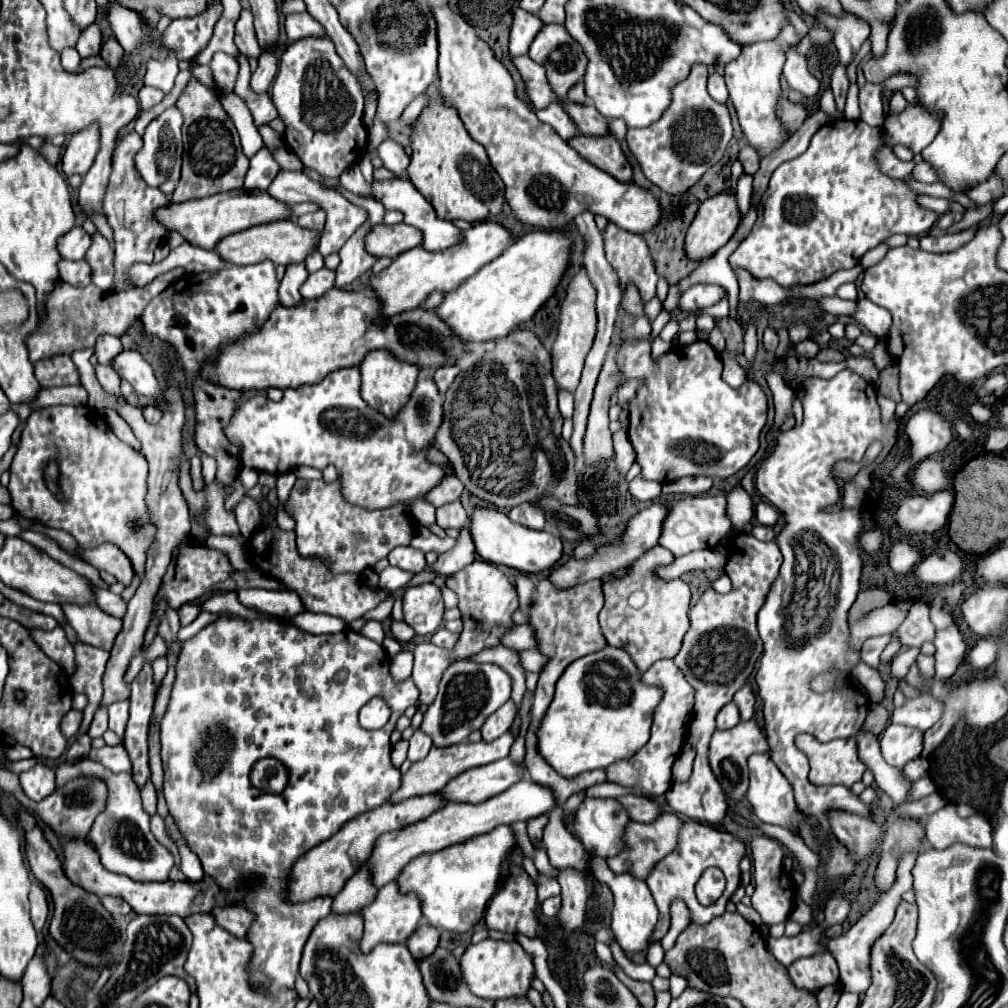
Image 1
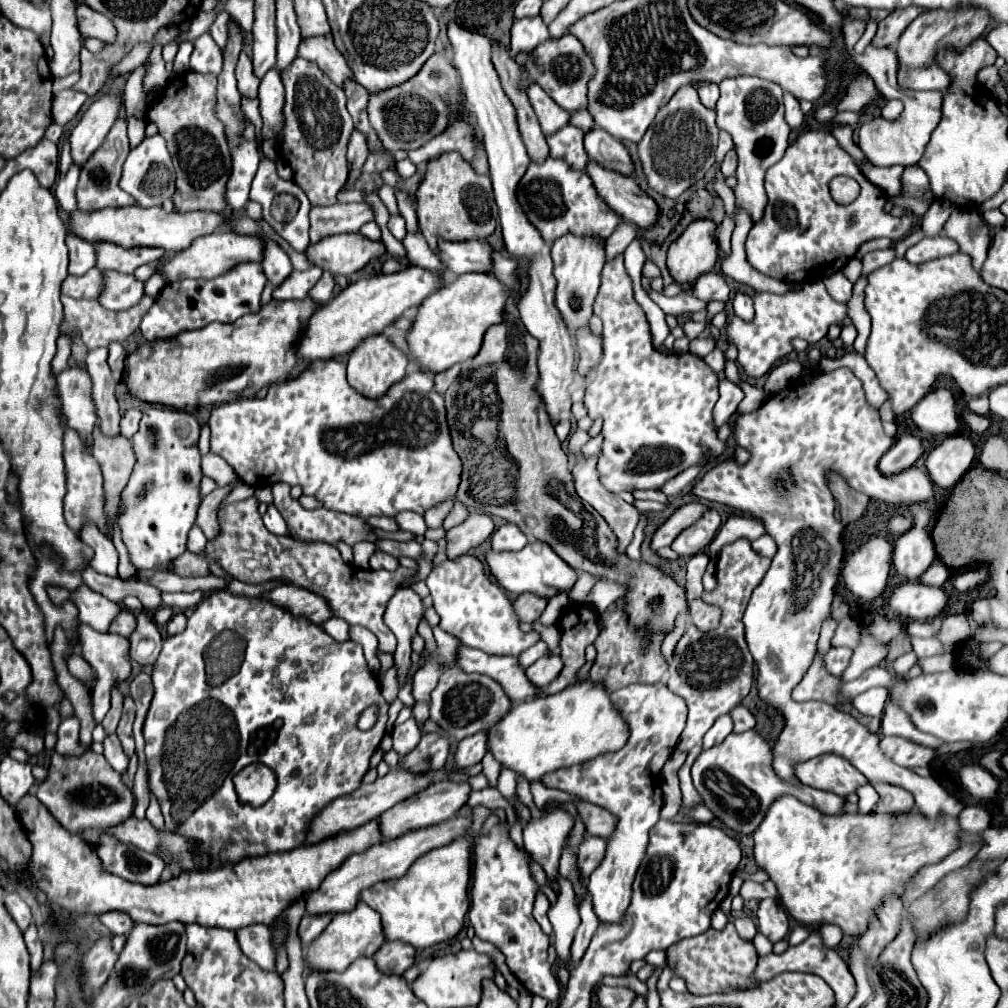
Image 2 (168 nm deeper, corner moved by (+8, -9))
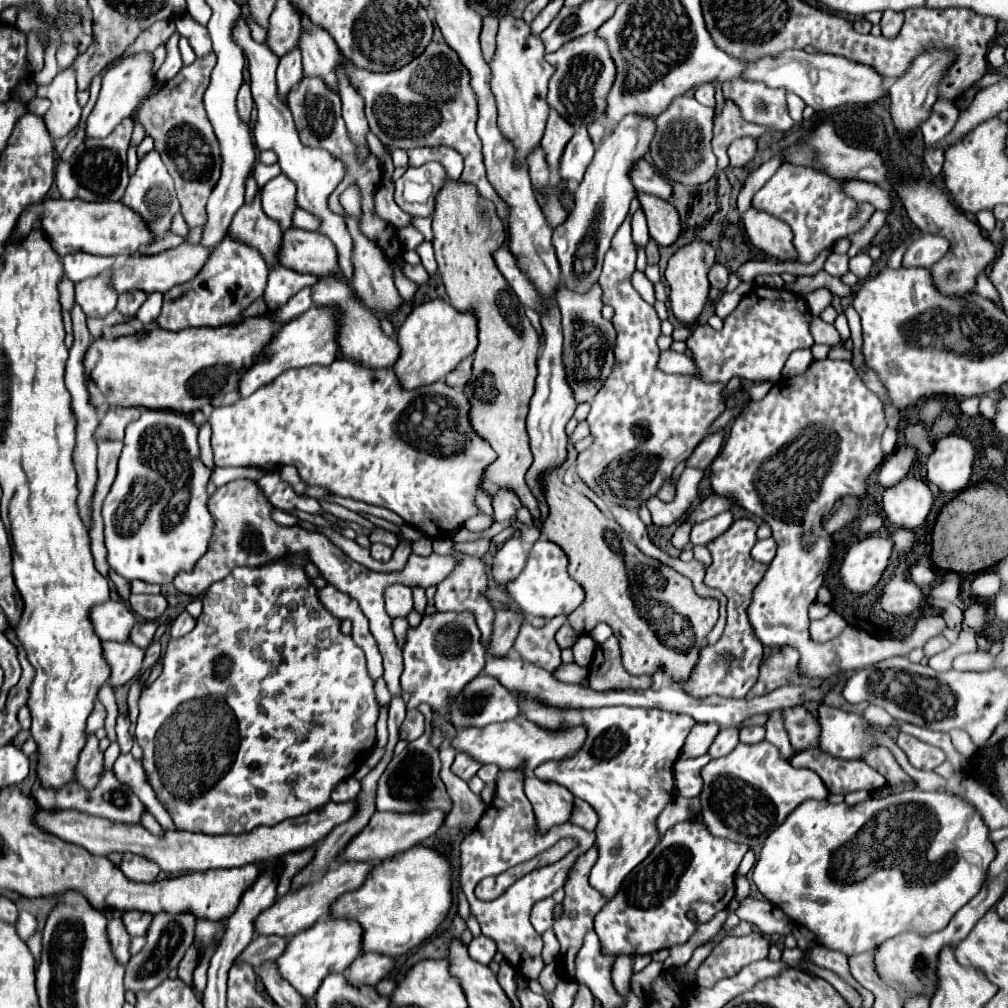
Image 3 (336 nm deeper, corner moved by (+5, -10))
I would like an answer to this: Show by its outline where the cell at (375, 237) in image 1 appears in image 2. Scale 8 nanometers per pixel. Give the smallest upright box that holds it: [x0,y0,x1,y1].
[306,234,386,276]

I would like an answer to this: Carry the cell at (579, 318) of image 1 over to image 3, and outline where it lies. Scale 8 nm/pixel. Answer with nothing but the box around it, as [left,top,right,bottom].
[553,113,655,289]

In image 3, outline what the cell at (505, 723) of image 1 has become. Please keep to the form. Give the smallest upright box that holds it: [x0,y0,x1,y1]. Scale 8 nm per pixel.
[451,753,481,781]

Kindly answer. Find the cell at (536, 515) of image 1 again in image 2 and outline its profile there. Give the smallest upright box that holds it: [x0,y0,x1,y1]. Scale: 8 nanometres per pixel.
[492,524,528,550]

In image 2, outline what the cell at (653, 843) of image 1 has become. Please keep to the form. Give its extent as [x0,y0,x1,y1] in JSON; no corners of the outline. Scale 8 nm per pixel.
[578,836,606,876]

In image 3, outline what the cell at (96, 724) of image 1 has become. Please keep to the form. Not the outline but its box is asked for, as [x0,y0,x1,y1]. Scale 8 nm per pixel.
[103,641,145,685]

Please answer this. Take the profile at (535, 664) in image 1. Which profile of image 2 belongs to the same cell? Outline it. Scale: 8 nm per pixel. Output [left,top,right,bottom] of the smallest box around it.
[526,654,562,686]

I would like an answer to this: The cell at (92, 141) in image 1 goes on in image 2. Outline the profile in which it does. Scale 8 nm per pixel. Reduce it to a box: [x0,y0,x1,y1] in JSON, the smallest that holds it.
[68,94,120,166]

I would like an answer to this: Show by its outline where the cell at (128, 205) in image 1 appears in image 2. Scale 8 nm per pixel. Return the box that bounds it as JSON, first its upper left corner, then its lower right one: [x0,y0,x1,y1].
[76,120,136,212]

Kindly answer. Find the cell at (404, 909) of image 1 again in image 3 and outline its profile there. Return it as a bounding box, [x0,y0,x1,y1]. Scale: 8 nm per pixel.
[273,917,359,997]

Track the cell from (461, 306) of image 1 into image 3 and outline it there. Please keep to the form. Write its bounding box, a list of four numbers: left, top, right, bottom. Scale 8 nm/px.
[393,299,477,389]

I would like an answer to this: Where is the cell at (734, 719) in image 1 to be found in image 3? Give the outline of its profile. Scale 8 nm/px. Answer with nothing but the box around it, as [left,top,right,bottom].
[709,727,739,759]

